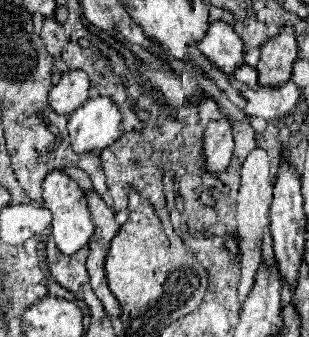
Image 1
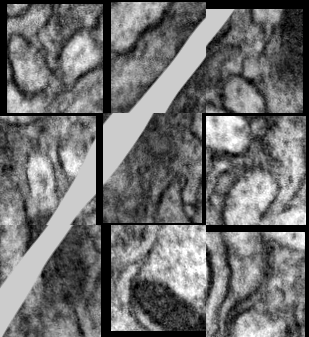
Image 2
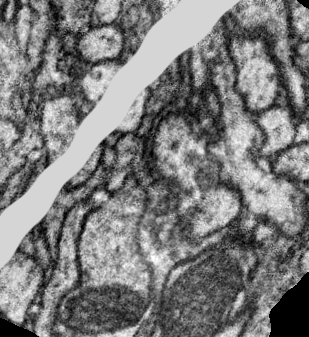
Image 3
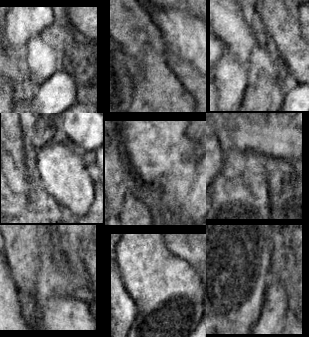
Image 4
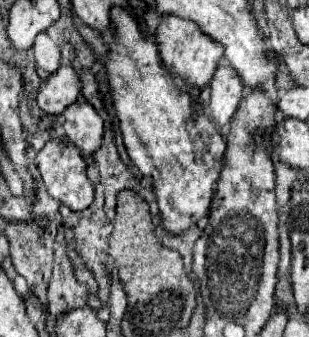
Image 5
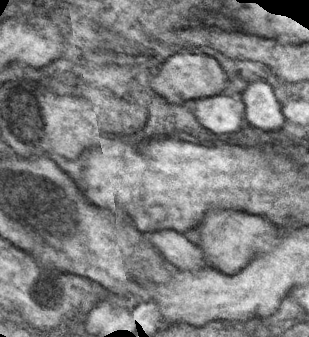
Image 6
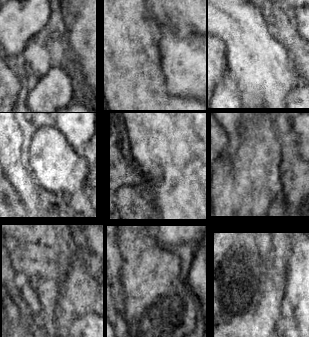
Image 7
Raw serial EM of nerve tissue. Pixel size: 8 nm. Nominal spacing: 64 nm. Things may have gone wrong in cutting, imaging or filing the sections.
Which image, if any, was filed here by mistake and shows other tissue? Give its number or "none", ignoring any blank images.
none

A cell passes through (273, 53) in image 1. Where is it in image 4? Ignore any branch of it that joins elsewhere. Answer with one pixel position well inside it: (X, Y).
(263, 101)

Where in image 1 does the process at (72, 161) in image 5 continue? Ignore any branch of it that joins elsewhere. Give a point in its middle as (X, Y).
(72, 224)

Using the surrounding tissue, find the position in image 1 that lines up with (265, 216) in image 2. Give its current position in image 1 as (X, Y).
(50, 214)

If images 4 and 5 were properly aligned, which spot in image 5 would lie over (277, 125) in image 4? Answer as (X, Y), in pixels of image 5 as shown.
(284, 131)

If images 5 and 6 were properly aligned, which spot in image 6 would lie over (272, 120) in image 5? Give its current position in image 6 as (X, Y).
(143, 286)

